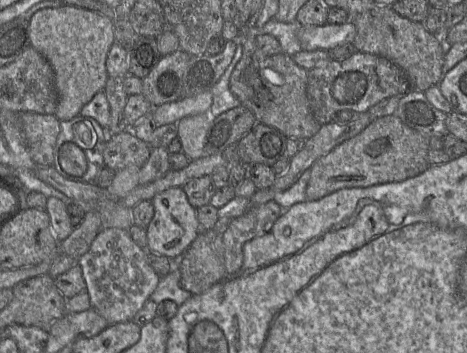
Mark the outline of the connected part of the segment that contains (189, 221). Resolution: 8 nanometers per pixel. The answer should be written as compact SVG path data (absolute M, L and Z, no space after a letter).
M183 187L169 188L155 195L151 201L154 216L147 228L147 251L177 262L202 231L197 218L197 208L189 203Z

